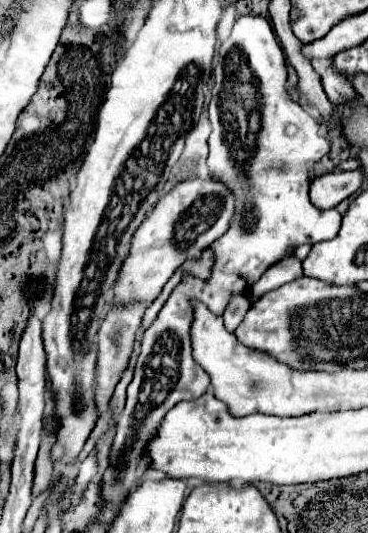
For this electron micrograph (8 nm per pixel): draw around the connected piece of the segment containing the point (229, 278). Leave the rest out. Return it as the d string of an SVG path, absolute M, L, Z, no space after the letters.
M241 16L237 18L231 36L219 48L219 60L213 70L215 86L209 104L209 174L223 180L231 194L235 196L235 216L231 218L231 228L211 244L215 262L211 266L211 276L207 280L185 276L171 292L161 312L153 324L143 332L141 354L135 362L135 376L127 388L127 404L117 420L117 432L109 452L109 466L101 476L101 500L103 510L111 504L113 516L117 516L123 500L135 490L147 472L147 460L143 460L143 444L147 436L159 428L159 420L181 400L197 400L211 386L211 378L203 368L199 368L191 356L191 320L193 320L193 300L203 302L213 314L223 314L233 296L245 294L253 284L265 274L265 270L279 260L287 258L289 252L301 244L317 244L337 236L341 226L341 214L337 210L319 210L309 202L309 164L319 162L329 152L329 142L319 134L319 122L313 120L297 102L287 94L287 68L281 46L265 18Z

